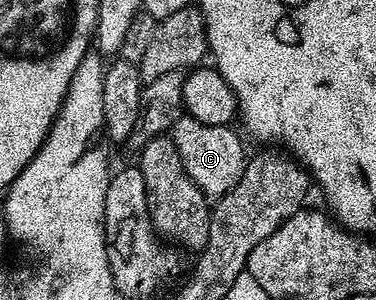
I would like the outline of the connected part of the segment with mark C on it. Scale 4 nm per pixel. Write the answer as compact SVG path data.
M187 114L181 115L171 129L171 135L175 142L175 150L179 150L179 158L183 158L183 166L206 196L208 192L222 192L224 196L239 182L247 163L247 151L241 145L239 137L233 133L230 125L203 126L203 122L195 122Z

